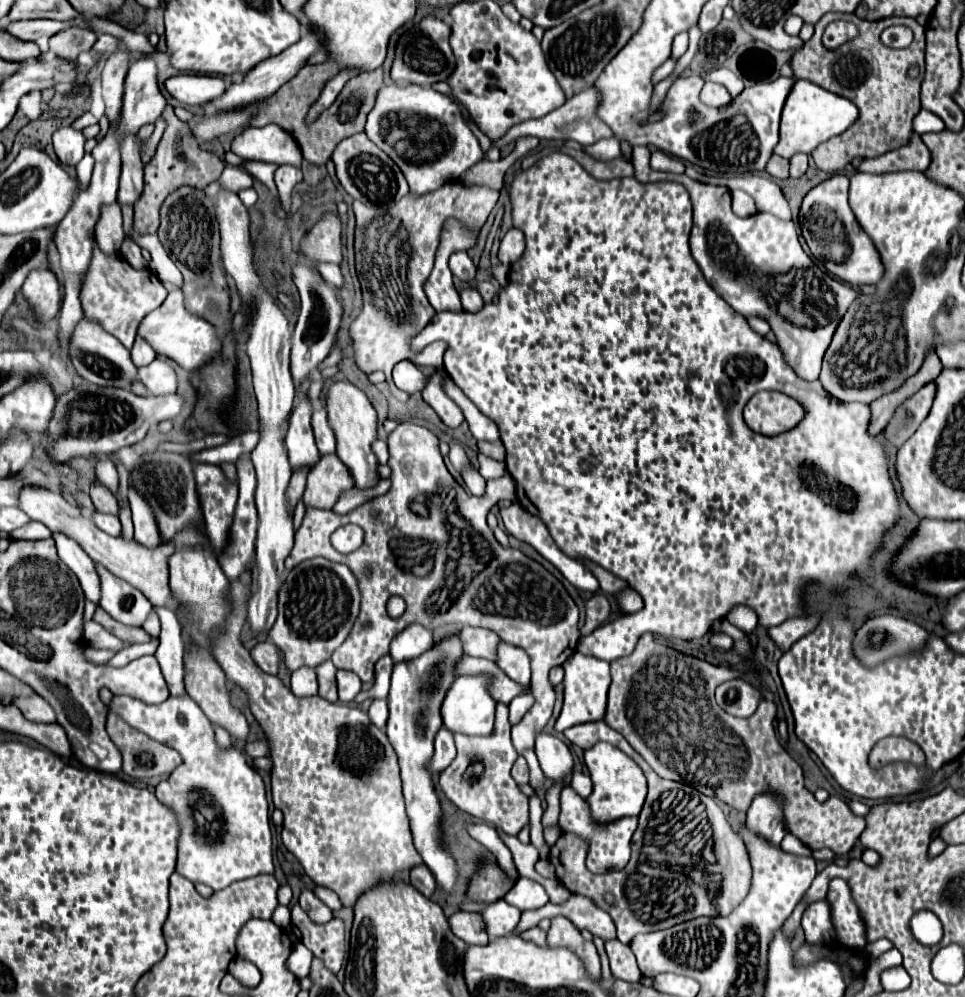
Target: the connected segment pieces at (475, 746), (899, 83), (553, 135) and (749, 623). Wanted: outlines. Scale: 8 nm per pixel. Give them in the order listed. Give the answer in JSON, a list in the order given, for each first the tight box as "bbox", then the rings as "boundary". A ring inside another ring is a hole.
[{"bbox":[442,705,528,835],"boundary":[[[496,705],[496,721],[494,731],[486,737],[466,737],[454,735],[458,755],[452,765],[442,771],[442,791],[444,795],[462,811],[470,813],[476,819],[492,823],[500,827],[508,835],[518,835],[528,825],[528,797],[518,789],[516,781],[510,775],[510,769],[518,757],[512,739],[510,739],[510,723],[508,723],[508,707]]]},{"bbox":[790,13,924,173],"boundary":[[[828,13],[816,23],[816,31],[810,41],[806,41],[790,59],[790,67],[796,79],[806,79],[830,93],[850,99],[858,109],[860,117],[852,129],[820,143],[812,151],[812,159],[818,169],[828,173],[842,171],[854,157],[872,159],[888,151],[894,151],[908,143],[912,133],[912,119],[920,111],[920,83],[922,79],[912,79],[908,75],[910,67],[924,69],[924,27],[912,17],[886,17],[880,21],[864,21],[860,17],[846,13]],[[832,21],[850,21],[858,27],[858,35],[840,45],[838,49],[826,49],[822,45],[822,33]],[[890,25],[906,25],[914,31],[914,41],[906,49],[892,49],[880,41],[880,33]]]},{"bbox":[492,89,612,147],"boundary":[[[586,89],[584,93],[578,93],[576,97],[570,97],[562,107],[558,107],[556,111],[548,113],[546,117],[540,117],[540,119],[530,119],[530,121],[524,121],[524,123],[518,123],[514,125],[502,139],[494,141],[492,145],[496,147],[504,147],[508,143],[514,143],[518,137],[524,137],[524,135],[534,135],[538,139],[560,139],[560,141],[578,141],[580,145],[592,145],[604,137],[612,137],[612,129],[600,121],[596,117],[596,107],[598,107],[598,101],[600,101],[600,93],[596,89]]]},{"bbox":[726,605,758,633],"boundary":[[[736,605],[736,609],[732,609],[732,613],[728,613],[726,617],[732,625],[736,625],[738,629],[742,629],[744,633],[750,633],[756,629],[758,625],[758,617],[752,609],[748,609],[746,605]]]}]

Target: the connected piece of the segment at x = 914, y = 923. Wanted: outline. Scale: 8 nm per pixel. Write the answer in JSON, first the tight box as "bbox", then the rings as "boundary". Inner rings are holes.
{"bbox":[910,911,942,945],"boundary":[[[918,911],[910,921],[914,937],[922,945],[936,945],[942,939],[942,925],[932,911]]]}

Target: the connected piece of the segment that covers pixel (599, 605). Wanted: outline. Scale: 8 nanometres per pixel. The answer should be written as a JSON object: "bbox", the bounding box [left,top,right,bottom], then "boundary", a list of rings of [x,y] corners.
{"bbox":[580,595,610,635],"boundary":[[[594,595],[588,603],[586,603],[586,623],[580,629],[582,635],[592,633],[594,629],[598,629],[602,623],[608,621],[610,615],[610,605],[608,599],[604,595]]]}

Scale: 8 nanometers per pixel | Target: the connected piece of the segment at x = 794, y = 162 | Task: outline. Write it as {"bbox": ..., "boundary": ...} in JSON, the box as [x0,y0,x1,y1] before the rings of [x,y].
{"bbox":[790,153,808,179],"boundary":[[[796,153],[792,159],[790,159],[790,177],[796,179],[796,177],[802,177],[808,169],[808,157],[802,155],[802,153]]]}

